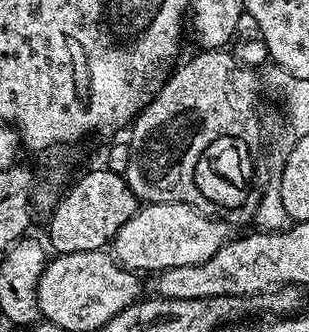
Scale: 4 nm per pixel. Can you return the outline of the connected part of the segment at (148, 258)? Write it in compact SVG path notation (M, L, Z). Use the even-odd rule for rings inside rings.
M147 203L116 233L112 240L114 260L135 273L157 273L176 265L196 265L208 261L216 249L231 238L231 228L221 218L211 217L187 203Z

